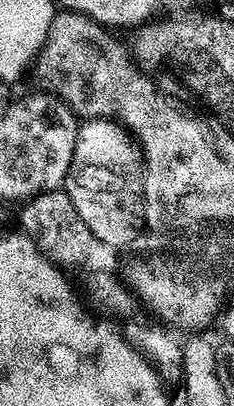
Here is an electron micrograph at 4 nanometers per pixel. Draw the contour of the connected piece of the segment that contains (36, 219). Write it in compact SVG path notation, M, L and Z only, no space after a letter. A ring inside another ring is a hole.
M65 189L44 191L42 194L25 199L21 206L22 211L18 214L19 220L22 221L21 229L26 237L32 239L42 249L47 258L53 259L63 268L89 264L96 243L92 232L88 232L88 224L80 220L80 212L76 212L76 204L72 204Z

